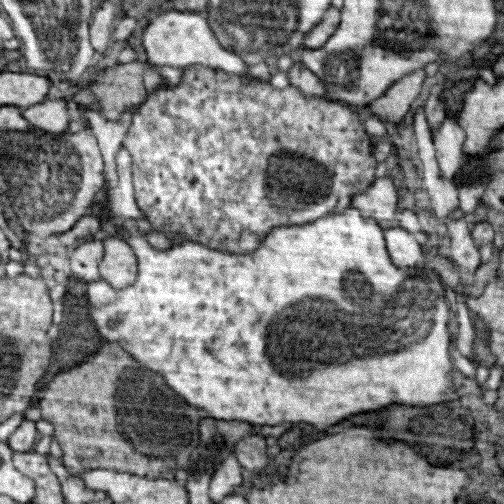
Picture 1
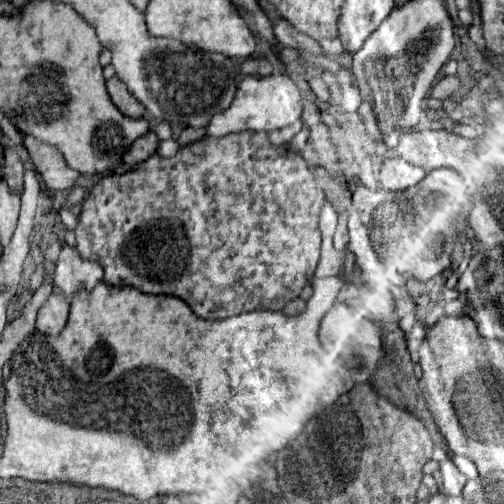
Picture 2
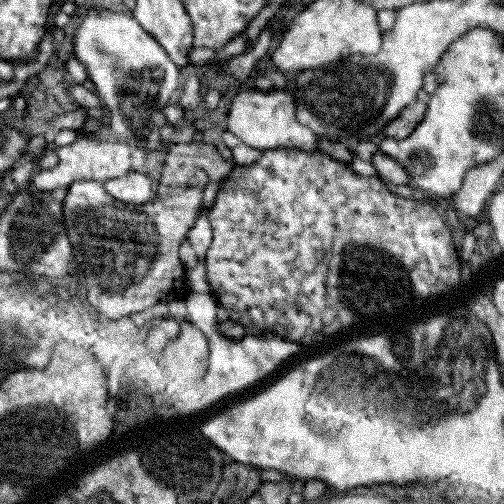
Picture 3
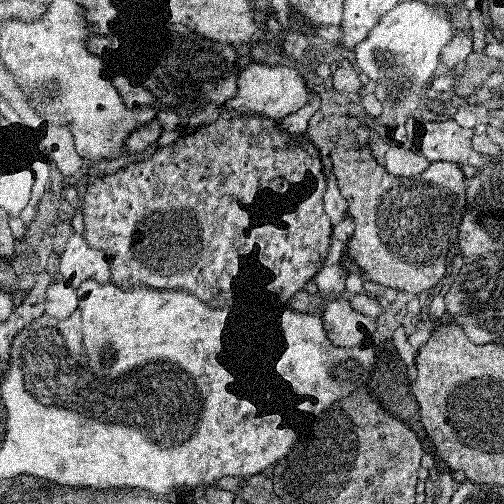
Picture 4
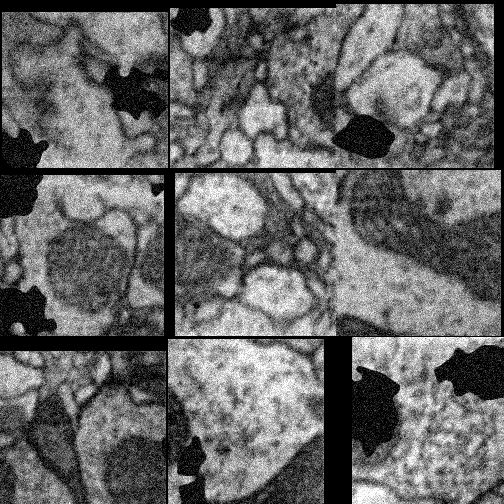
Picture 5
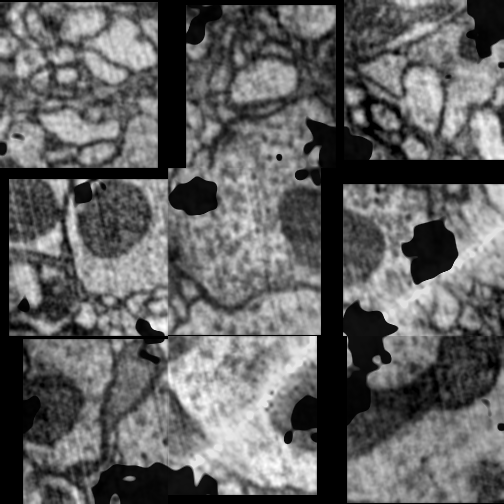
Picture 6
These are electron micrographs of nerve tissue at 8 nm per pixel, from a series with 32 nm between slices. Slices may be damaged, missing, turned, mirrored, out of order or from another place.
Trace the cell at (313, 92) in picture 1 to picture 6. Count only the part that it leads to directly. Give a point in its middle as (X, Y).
(383, 117)

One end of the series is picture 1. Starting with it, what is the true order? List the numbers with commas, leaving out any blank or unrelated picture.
1, 2, 3, 4, 5, 6

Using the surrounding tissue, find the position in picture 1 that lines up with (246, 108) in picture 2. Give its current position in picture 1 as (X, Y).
(202, 43)

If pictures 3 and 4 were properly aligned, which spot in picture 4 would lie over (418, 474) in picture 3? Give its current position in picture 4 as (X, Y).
(83, 475)

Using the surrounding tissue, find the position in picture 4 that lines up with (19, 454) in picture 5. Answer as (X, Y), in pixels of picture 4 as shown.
(361, 403)

